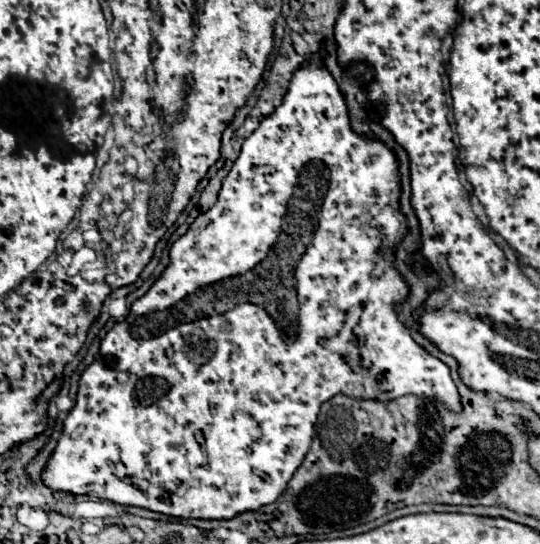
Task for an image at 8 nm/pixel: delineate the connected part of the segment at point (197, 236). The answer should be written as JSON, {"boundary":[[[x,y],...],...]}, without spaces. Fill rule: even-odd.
{"boundary":[[[319,50],[319,52],[311,54],[311,58],[301,68],[297,68],[293,72],[293,78],[283,96],[283,102],[275,108],[273,114],[269,114],[261,120],[259,128],[249,138],[245,138],[239,158],[235,160],[229,174],[223,178],[217,204],[213,208],[209,208],[205,214],[199,214],[195,218],[195,222],[189,226],[189,230],[179,240],[173,242],[173,246],[169,250],[169,266],[155,280],[155,284],[145,292],[145,296],[137,298],[131,304],[127,320],[117,322],[107,332],[107,336],[101,340],[101,348],[99,348],[101,356],[97,356],[81,374],[75,406],[63,420],[61,438],[41,472],[43,484],[49,486],[51,490],[97,496],[103,500],[111,500],[115,504],[141,506],[141,508],[161,512],[167,516],[177,516],[177,518],[229,520],[241,512],[259,510],[261,506],[275,502],[283,494],[283,490],[287,488],[287,482],[295,474],[295,470],[301,466],[301,462],[311,446],[313,426],[317,422],[321,404],[331,400],[337,394],[353,396],[353,388],[361,385],[369,397],[380,400],[385,397],[387,400],[393,400],[399,396],[405,396],[405,394],[415,394],[415,396],[437,400],[451,412],[463,410],[461,396],[457,392],[455,382],[451,380],[447,364],[437,360],[423,346],[419,346],[411,338],[409,328],[405,324],[401,324],[401,320],[395,312],[397,304],[409,296],[409,284],[403,282],[403,278],[399,274],[387,272],[383,278],[375,278],[371,274],[371,270],[377,264],[377,250],[383,240],[383,234],[381,234],[381,228],[365,226],[361,222],[363,220],[361,216],[365,216],[365,212],[369,212],[371,216],[377,216],[385,204],[391,204],[391,206],[399,204],[399,198],[401,198],[399,162],[397,162],[395,152],[389,150],[381,140],[371,140],[371,138],[361,136],[351,130],[345,96],[341,94],[331,72],[325,68],[325,58],[327,58],[327,52]],[[261,164],[269,164],[269,166],[273,166],[273,170],[267,174],[255,172],[253,166],[261,166]],[[287,214],[289,214],[289,242],[281,244],[279,234],[281,234],[283,218],[287,218]],[[271,246],[273,246],[273,260],[265,260]],[[269,286],[281,286],[281,290],[295,290],[295,292],[289,292],[289,296],[285,296],[285,294],[269,296]],[[361,302],[365,302],[365,310],[363,310],[361,322],[359,322],[359,326],[356,326],[354,332],[358,337],[362,357],[364,357],[364,362],[367,362],[369,370],[368,372],[353,372],[339,354],[333,354],[327,348],[323,348],[321,340],[329,340],[329,338],[337,336],[345,324],[349,308],[355,304],[361,304]],[[377,376],[382,380],[382,389],[378,394],[372,390],[372,381]]]}

